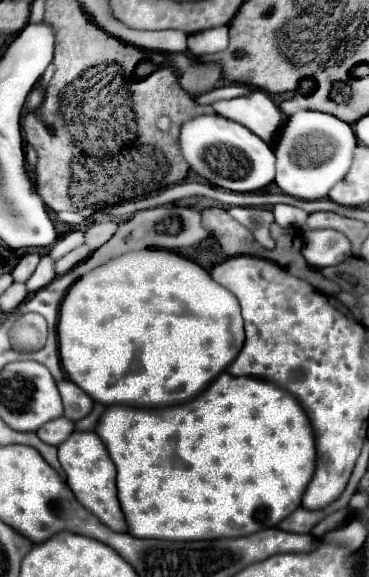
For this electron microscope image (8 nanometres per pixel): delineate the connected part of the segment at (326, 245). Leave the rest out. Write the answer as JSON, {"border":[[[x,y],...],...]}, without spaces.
{"border":[[[331,228],[309,230],[305,232],[303,256],[313,268],[337,266],[351,256],[351,244],[345,234]]]}

